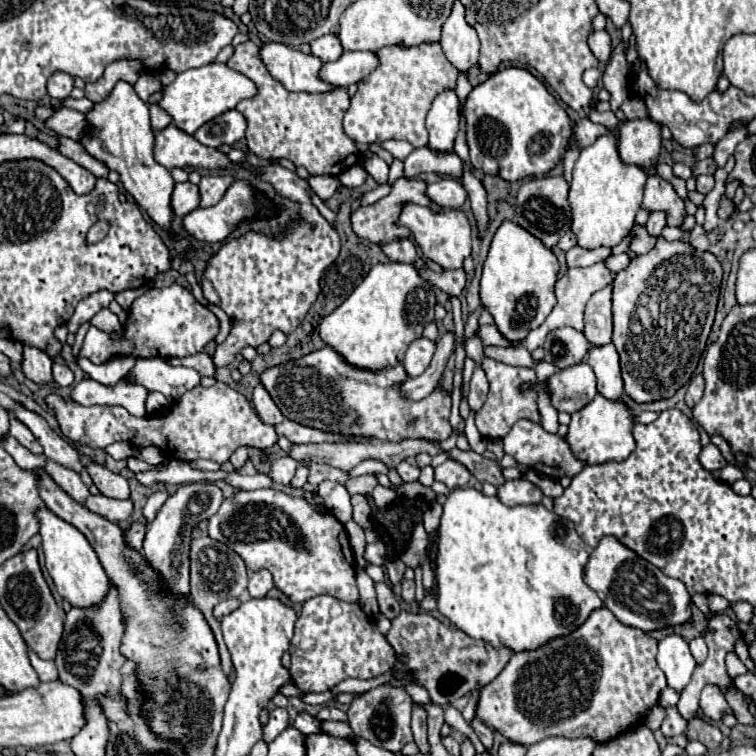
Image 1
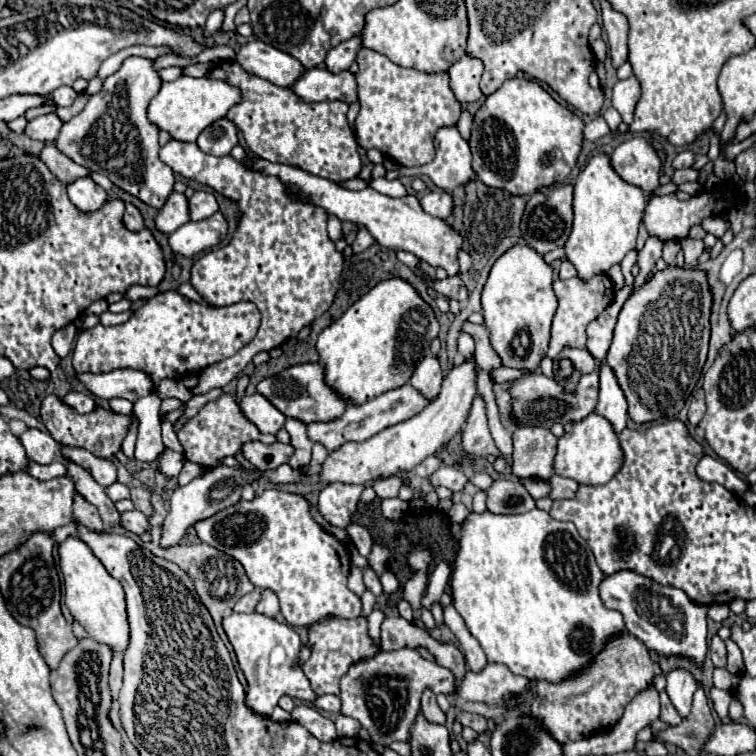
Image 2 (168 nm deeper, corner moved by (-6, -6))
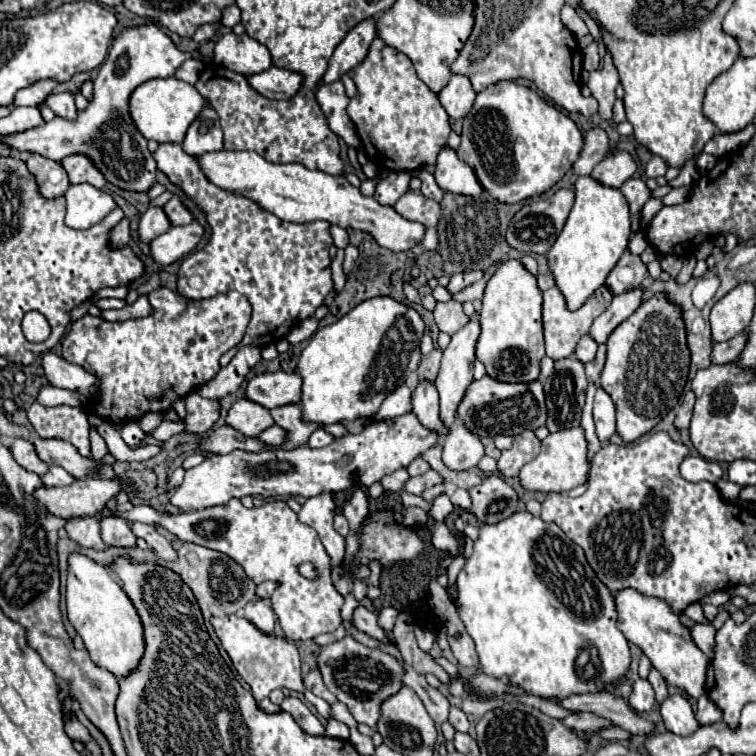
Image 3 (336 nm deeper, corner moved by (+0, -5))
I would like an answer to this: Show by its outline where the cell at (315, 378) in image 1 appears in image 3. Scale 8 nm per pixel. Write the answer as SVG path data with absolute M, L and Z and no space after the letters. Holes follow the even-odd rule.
M264 373L246 385L246 399L272 409L284 403L300 403L300 375L296 373Z

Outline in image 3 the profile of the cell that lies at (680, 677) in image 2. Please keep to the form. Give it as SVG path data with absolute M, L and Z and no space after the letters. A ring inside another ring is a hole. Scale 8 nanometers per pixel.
M680 693L668 697L660 705L660 713L662 713L662 721L670 733L676 733L680 737L688 737L698 729L698 723L694 719L694 711L692 711L688 699L684 699Z

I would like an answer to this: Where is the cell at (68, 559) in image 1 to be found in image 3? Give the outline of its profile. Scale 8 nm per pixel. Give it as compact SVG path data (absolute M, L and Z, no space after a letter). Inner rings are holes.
M72 553L68 563L70 573L66 583L66 607L72 627L82 637L90 659L96 665L108 669L118 679L128 677L140 665L146 647L144 627L136 607L120 587L116 577L110 573L110 569L94 563L80 553Z

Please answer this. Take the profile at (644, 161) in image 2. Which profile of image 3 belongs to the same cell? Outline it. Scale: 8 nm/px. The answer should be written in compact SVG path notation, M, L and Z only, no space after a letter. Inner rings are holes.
M612 153L604 161L600 161L590 177L606 187L618 189L626 179L630 179L636 173L636 161L630 153Z

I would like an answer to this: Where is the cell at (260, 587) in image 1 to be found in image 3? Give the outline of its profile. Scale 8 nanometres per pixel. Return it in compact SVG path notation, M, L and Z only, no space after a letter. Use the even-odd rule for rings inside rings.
M258 599L258 601L252 601L244 607L244 617L254 623L262 633L266 635L272 635L274 633L274 625L276 625L276 615L272 611L272 605L270 601L266 599Z

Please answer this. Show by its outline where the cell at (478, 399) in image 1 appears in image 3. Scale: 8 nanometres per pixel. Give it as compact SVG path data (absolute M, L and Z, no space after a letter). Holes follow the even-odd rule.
M452 423L448 435L442 439L442 461L452 471L468 471L478 465L484 455L484 447L476 435L472 435L464 423Z

